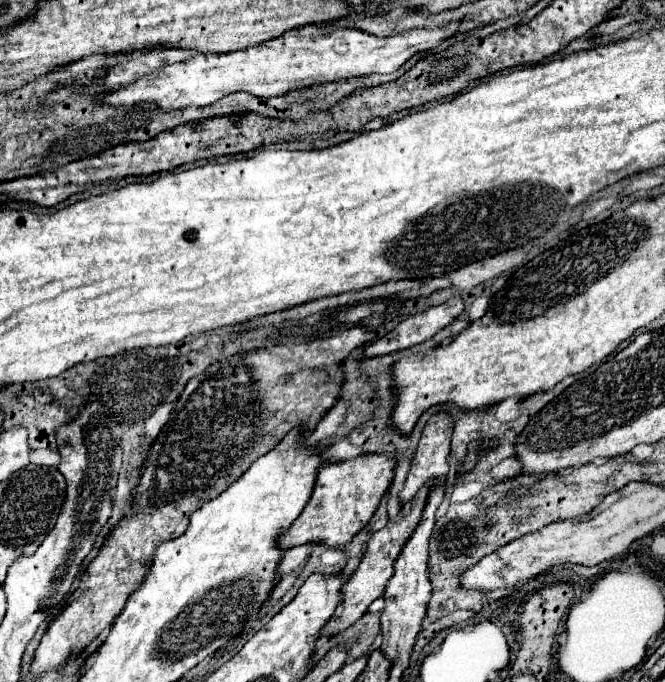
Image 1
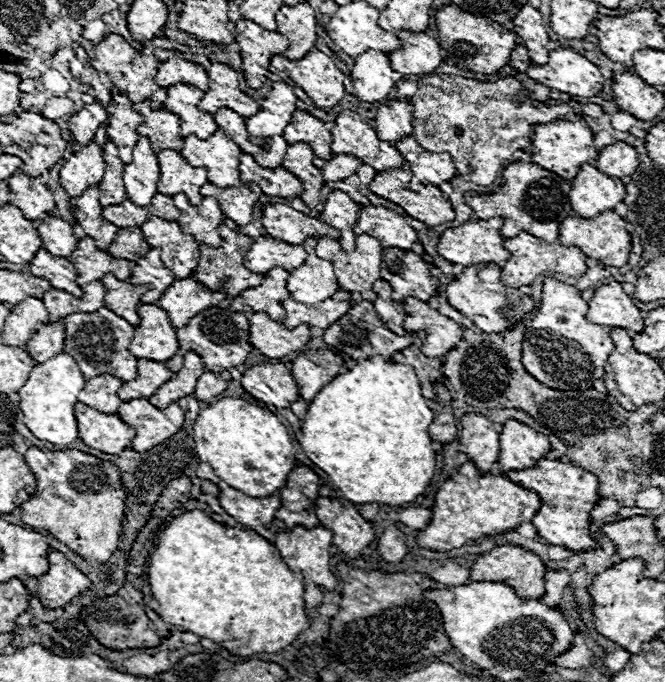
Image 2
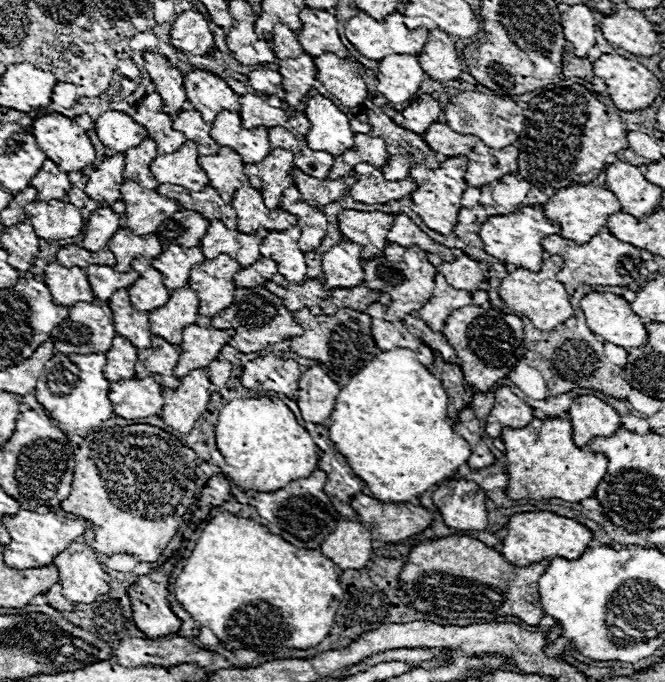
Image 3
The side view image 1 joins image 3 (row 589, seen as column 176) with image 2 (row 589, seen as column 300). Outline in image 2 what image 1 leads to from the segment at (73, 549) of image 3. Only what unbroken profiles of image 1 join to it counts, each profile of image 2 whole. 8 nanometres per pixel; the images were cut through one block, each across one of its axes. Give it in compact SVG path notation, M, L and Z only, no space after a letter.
M52 550L48 554L48 572L36 578L24 580L28 592L46 608L64 608L74 596L90 588L90 580L60 552Z

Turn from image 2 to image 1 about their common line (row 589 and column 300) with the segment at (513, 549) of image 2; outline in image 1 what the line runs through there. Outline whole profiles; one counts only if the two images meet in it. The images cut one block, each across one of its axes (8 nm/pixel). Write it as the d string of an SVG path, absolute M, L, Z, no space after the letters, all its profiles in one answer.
M370 454L370 456L356 456L352 460L340 464L324 464L318 470L314 492L302 510L302 514L294 520L286 532L278 536L278 548L284 552L288 548L300 544L324 544L330 548L348 544L356 532L360 532L368 520L372 518L380 498L388 490L394 478L396 462L386 454Z

